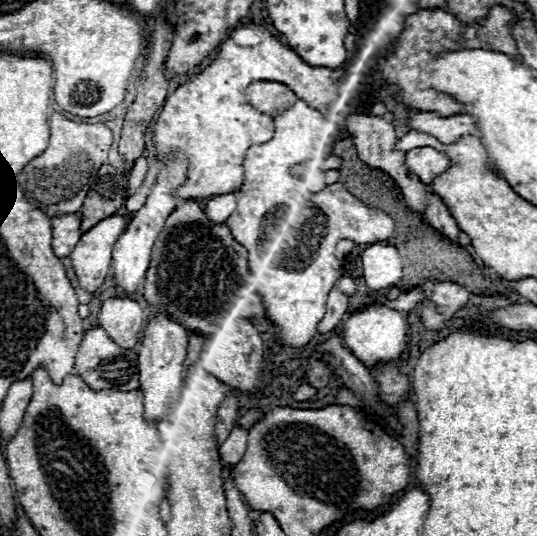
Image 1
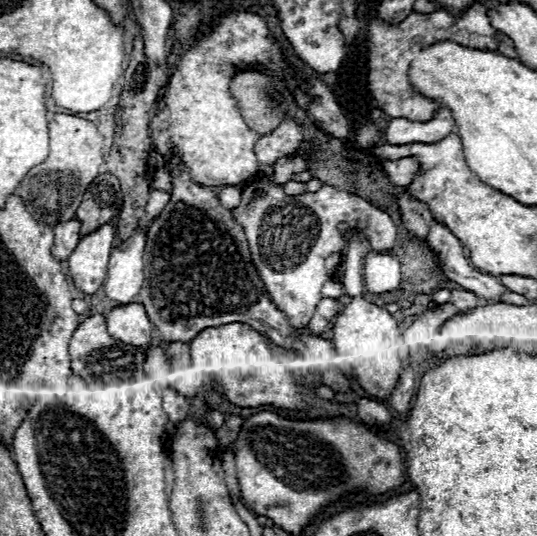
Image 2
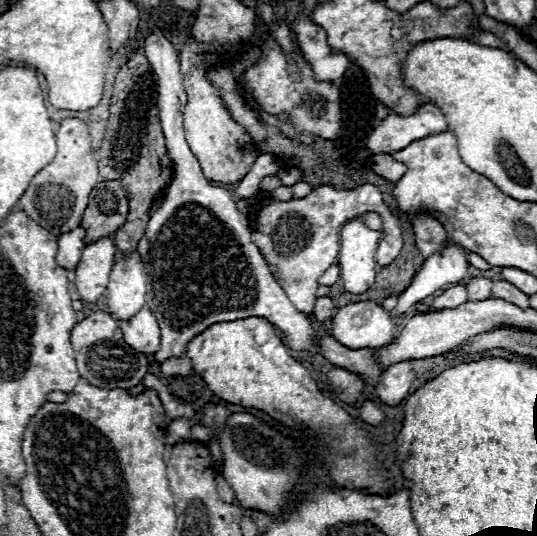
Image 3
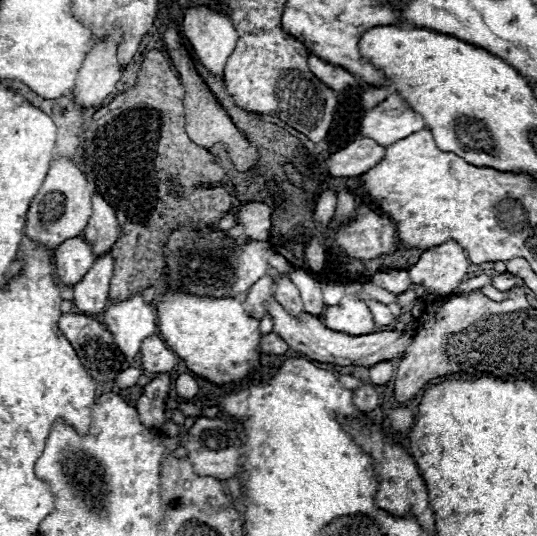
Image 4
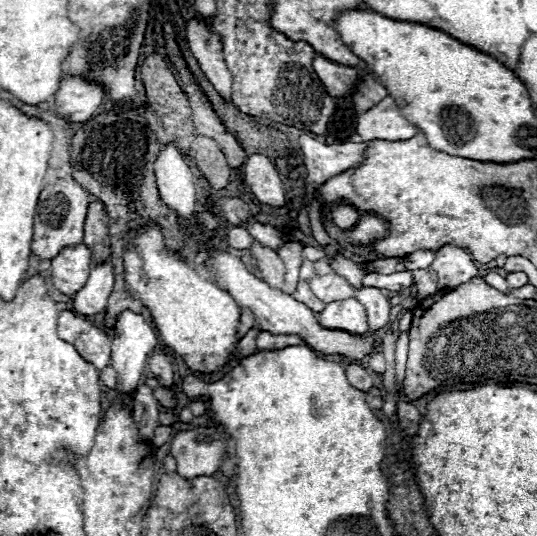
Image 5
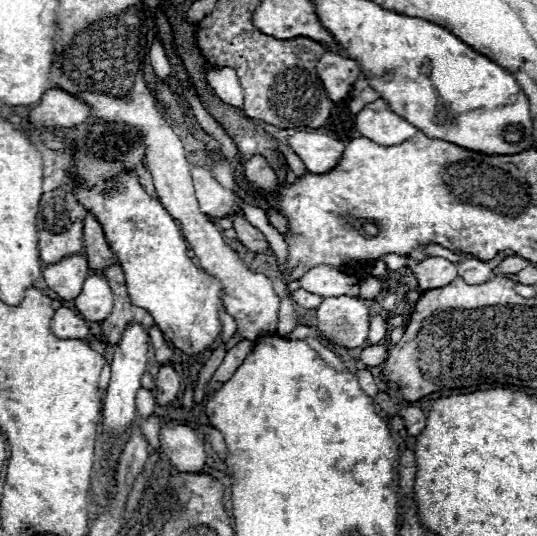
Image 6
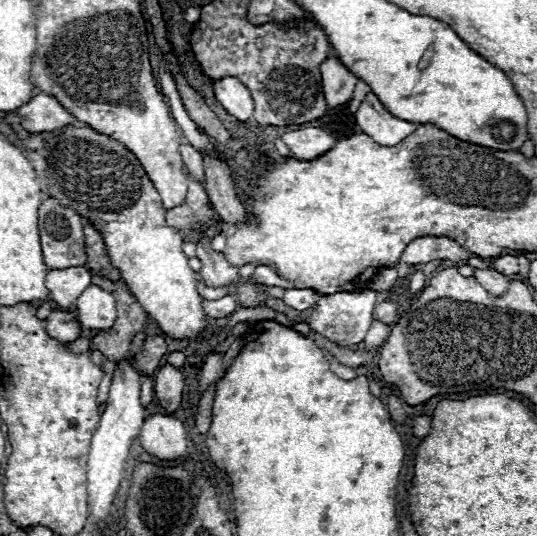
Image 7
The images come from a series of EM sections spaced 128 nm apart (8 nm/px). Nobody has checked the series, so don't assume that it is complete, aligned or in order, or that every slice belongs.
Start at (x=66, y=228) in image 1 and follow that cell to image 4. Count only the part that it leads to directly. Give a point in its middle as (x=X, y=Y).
(x=73, y=260)

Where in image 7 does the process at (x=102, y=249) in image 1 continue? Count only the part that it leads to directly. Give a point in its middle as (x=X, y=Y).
(x=96, y=310)

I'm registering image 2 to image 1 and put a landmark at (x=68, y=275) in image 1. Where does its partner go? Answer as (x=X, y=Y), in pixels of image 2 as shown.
(x=67, y=271)

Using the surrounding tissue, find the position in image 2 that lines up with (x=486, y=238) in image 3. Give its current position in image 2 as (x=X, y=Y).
(x=483, y=238)

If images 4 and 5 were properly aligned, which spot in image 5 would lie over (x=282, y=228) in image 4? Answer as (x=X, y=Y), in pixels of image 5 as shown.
(x=282, y=228)

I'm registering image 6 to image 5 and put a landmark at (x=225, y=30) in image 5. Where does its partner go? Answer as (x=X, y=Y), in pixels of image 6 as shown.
(x=225, y=30)

